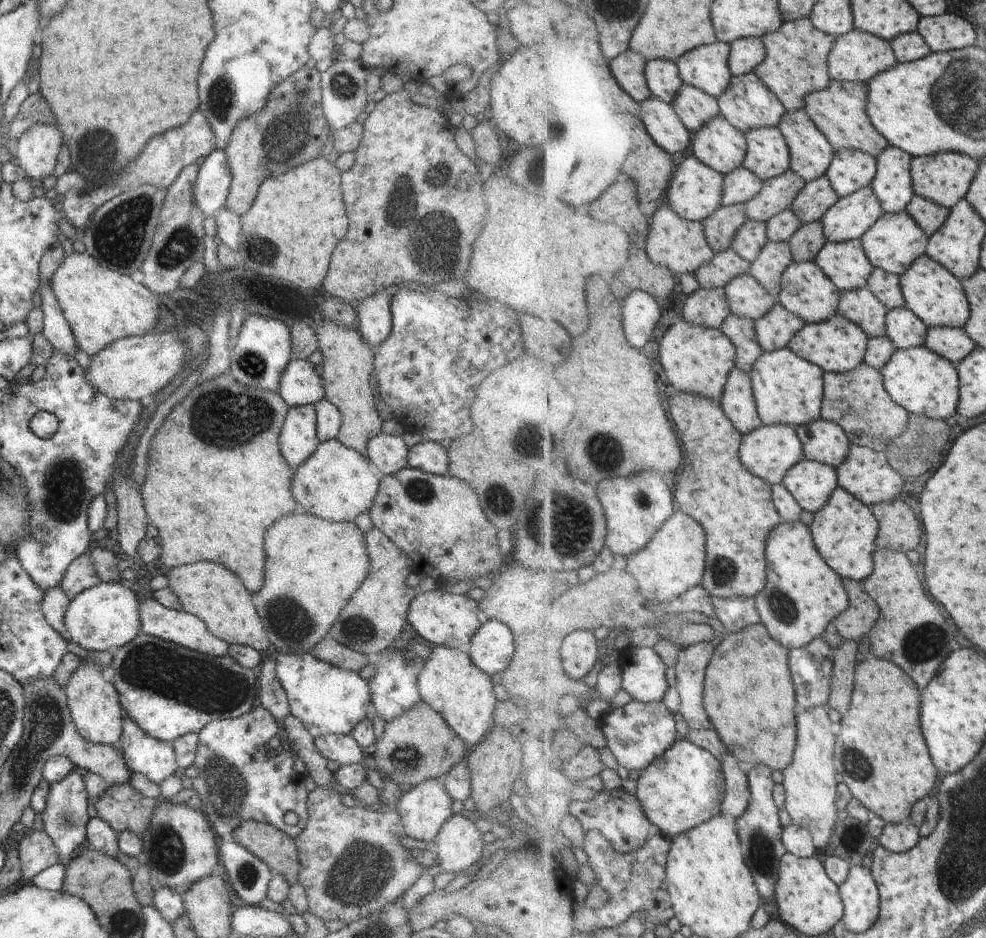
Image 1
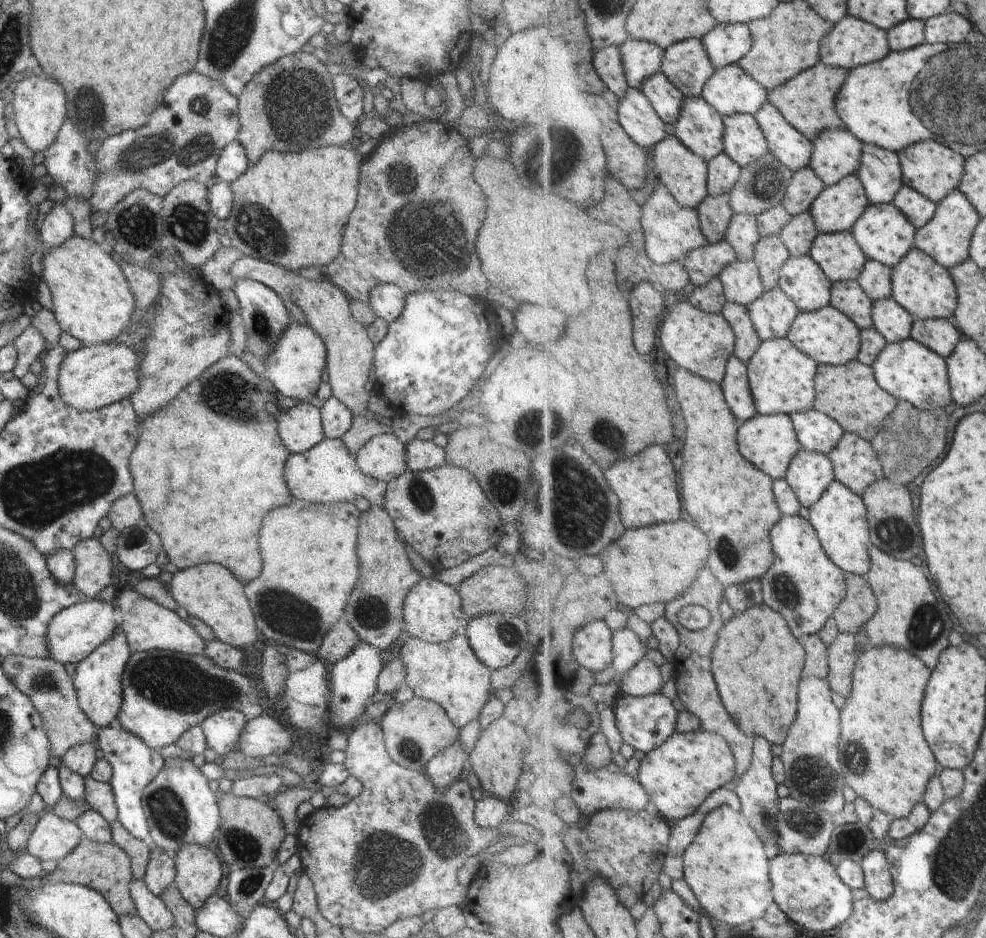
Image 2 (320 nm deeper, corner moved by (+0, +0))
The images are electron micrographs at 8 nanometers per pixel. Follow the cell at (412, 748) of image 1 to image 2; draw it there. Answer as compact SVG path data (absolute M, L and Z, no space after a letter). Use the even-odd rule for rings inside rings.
M412 697L403 703L391 704L379 722L384 735L387 753L393 761L408 770L424 774L428 761L448 747L458 744L459 729L448 718L445 710L434 701Z

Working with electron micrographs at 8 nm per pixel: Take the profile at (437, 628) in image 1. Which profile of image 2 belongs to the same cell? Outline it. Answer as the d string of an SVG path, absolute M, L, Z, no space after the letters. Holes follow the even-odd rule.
M424 577L408 592L403 604L403 619L406 630L412 637L430 644L440 644L462 635L471 619L463 610L459 592L454 587L436 578Z

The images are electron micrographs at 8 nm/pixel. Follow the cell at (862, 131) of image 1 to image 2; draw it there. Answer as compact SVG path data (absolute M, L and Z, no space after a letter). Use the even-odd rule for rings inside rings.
M820 62L816 68L810 68L808 72L802 72L794 80L789 80L779 90L770 91L769 98L782 112L783 115L810 140L816 140L827 128L846 128L845 122L838 114L836 108L836 96L842 90L850 76L850 70L844 68L832 68L824 62Z

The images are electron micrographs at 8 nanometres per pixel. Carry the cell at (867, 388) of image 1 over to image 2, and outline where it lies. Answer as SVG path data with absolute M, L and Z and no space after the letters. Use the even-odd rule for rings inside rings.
M859 359L845 365L819 365L816 408L840 421L846 432L858 433L868 440L874 440L898 407L899 398L879 383L873 366Z

